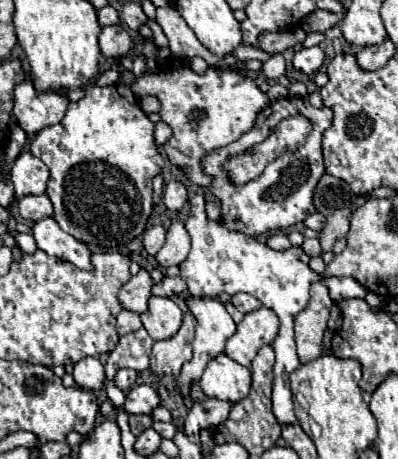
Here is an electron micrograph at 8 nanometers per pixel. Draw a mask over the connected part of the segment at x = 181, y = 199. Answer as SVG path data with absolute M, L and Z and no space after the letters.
M170 180L166 186L164 186L164 204L168 210L172 212L180 212L188 202L188 192L186 192L186 186L178 180Z

